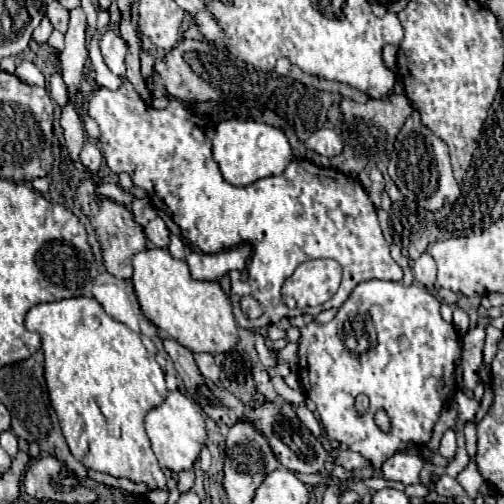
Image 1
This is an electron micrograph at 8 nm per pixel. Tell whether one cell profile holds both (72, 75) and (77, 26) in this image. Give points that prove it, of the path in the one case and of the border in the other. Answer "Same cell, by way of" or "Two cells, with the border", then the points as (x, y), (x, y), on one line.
Same cell, by way of (74, 51)

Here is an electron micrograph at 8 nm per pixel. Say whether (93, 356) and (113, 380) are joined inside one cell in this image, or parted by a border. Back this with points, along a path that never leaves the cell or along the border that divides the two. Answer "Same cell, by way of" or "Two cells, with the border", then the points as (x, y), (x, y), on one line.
Same cell, by way of (116, 364)

